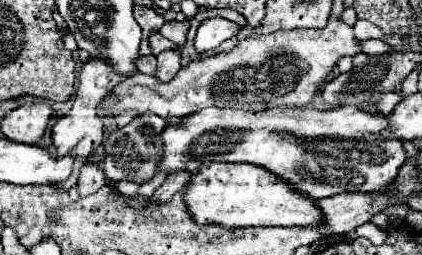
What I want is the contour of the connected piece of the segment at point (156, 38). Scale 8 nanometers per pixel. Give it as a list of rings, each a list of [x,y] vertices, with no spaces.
[[[158,30],[150,32],[148,42],[150,42],[150,50],[152,50],[152,54],[160,54],[162,50],[168,50],[168,48],[178,48],[174,42],[166,40],[166,38],[164,38],[164,36],[162,36]]]

